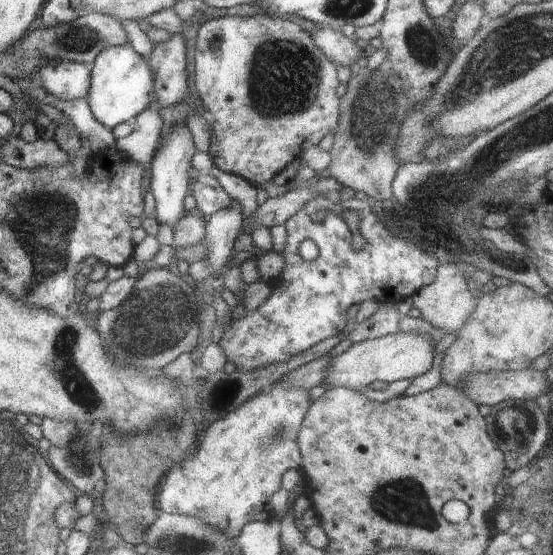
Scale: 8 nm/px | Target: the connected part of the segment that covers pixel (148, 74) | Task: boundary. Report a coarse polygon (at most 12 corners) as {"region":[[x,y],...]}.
{"region":[[129,45],[106,46],[86,96],[110,130],[146,110],[156,78]]}

